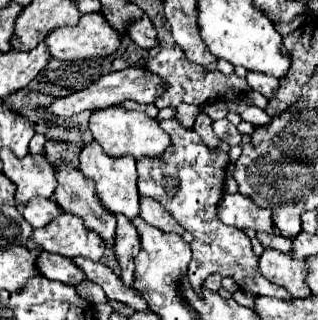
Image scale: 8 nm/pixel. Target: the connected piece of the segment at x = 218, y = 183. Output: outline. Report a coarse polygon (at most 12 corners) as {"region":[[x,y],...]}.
{"region":[[177,119],[171,149],[137,161],[139,193],[193,235],[193,291],[213,273],[289,299],[257,269],[247,233],[221,223],[229,153]]}

